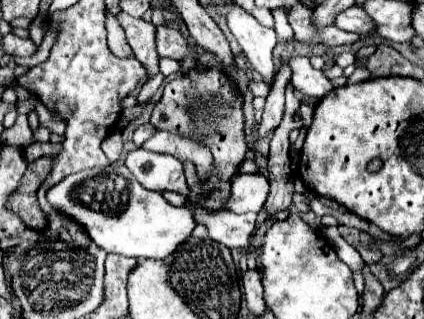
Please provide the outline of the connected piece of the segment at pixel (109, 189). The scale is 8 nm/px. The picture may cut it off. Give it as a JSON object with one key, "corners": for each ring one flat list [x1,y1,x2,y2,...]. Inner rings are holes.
{"corners":[[110,164,108,168,92,168,82,170,76,174,70,174,56,186,52,186,46,194,48,202,54,206,56,212,76,220,88,234,96,246,102,246,104,252,114,252,120,256,132,256,138,260,162,260,170,252,176,250,178,244,182,244,190,232,194,230,196,222,192,218,192,212,186,206,170,206,160,192,150,192,140,186,140,182,130,174,130,170,124,164]]}

